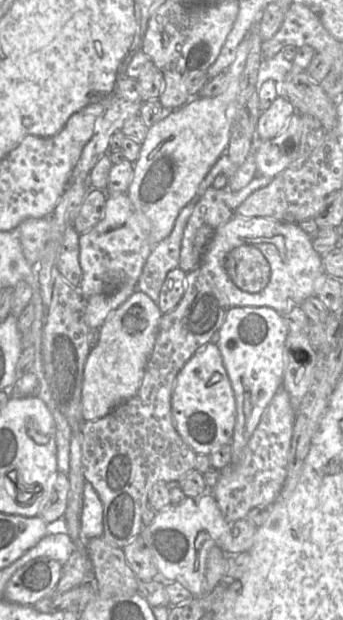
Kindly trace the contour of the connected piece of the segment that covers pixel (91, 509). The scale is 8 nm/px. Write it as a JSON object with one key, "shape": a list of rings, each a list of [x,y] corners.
{"shape":[[[86,481],[83,491],[81,535],[88,540],[103,534],[103,504],[93,485]]]}

